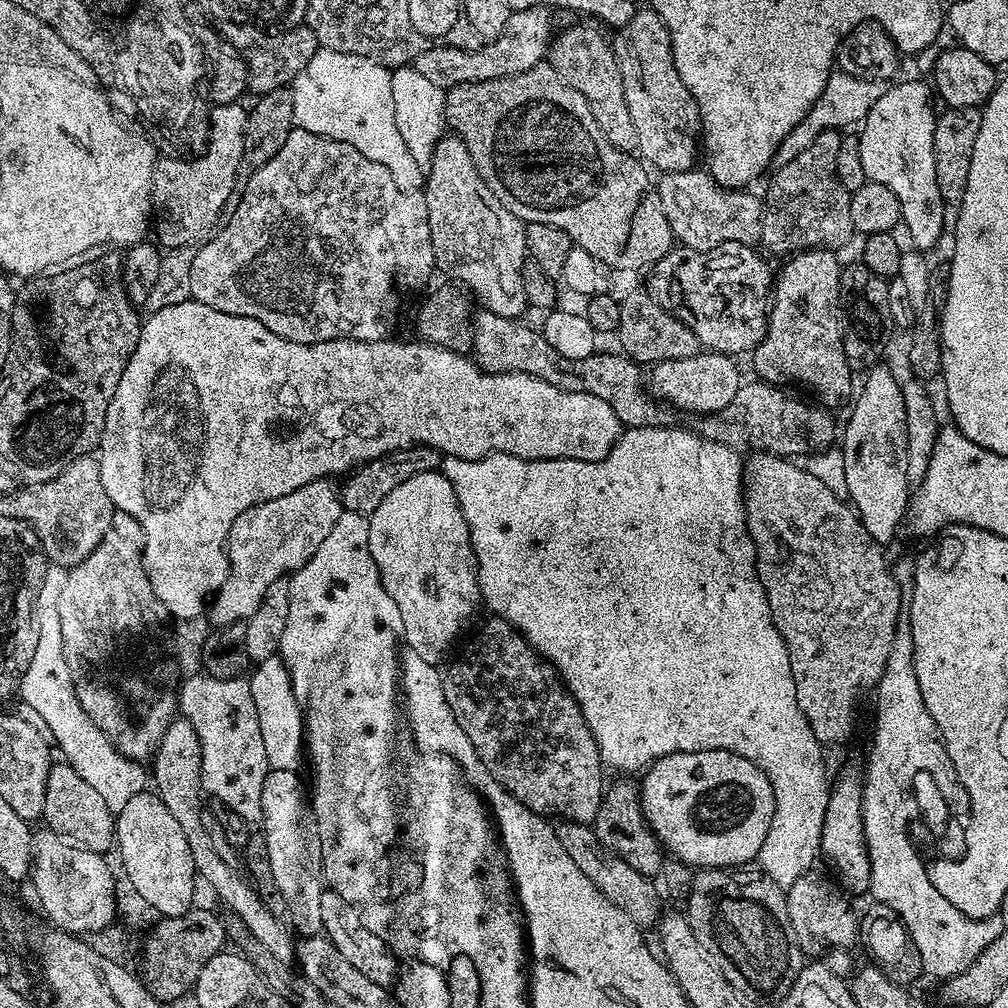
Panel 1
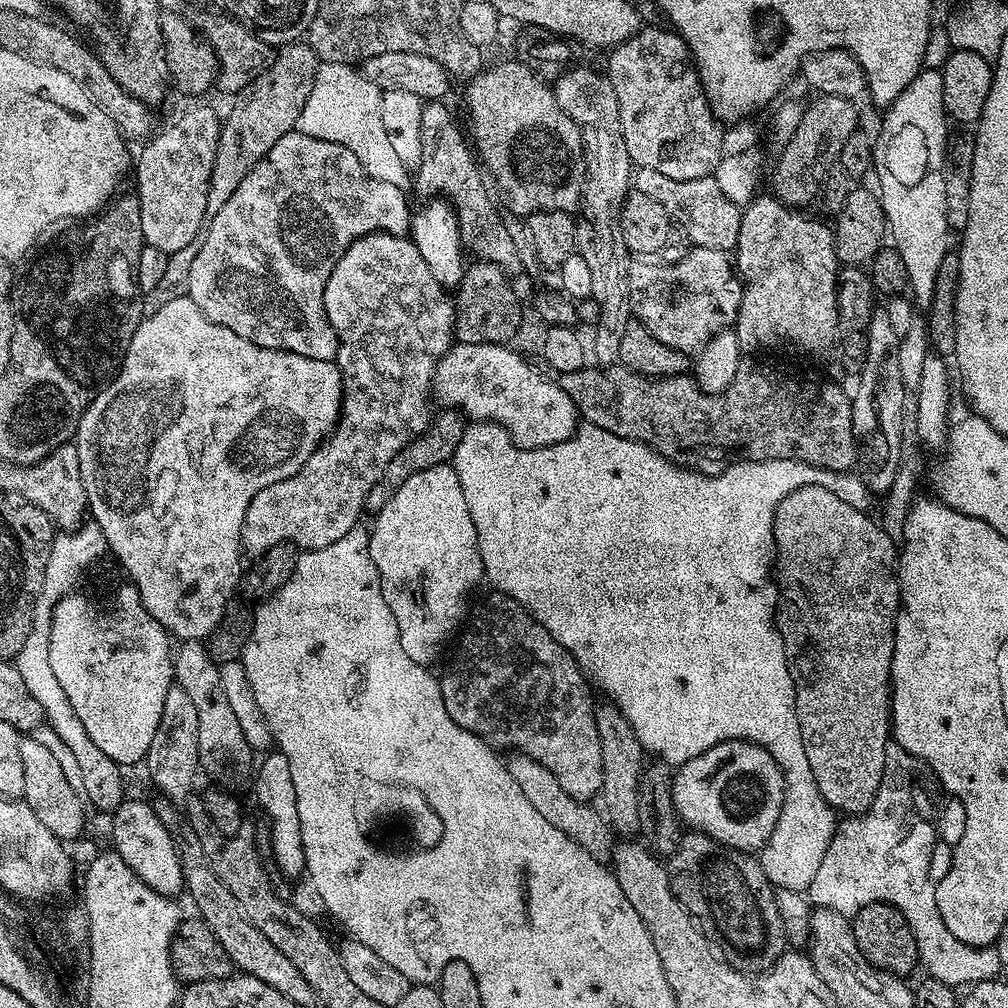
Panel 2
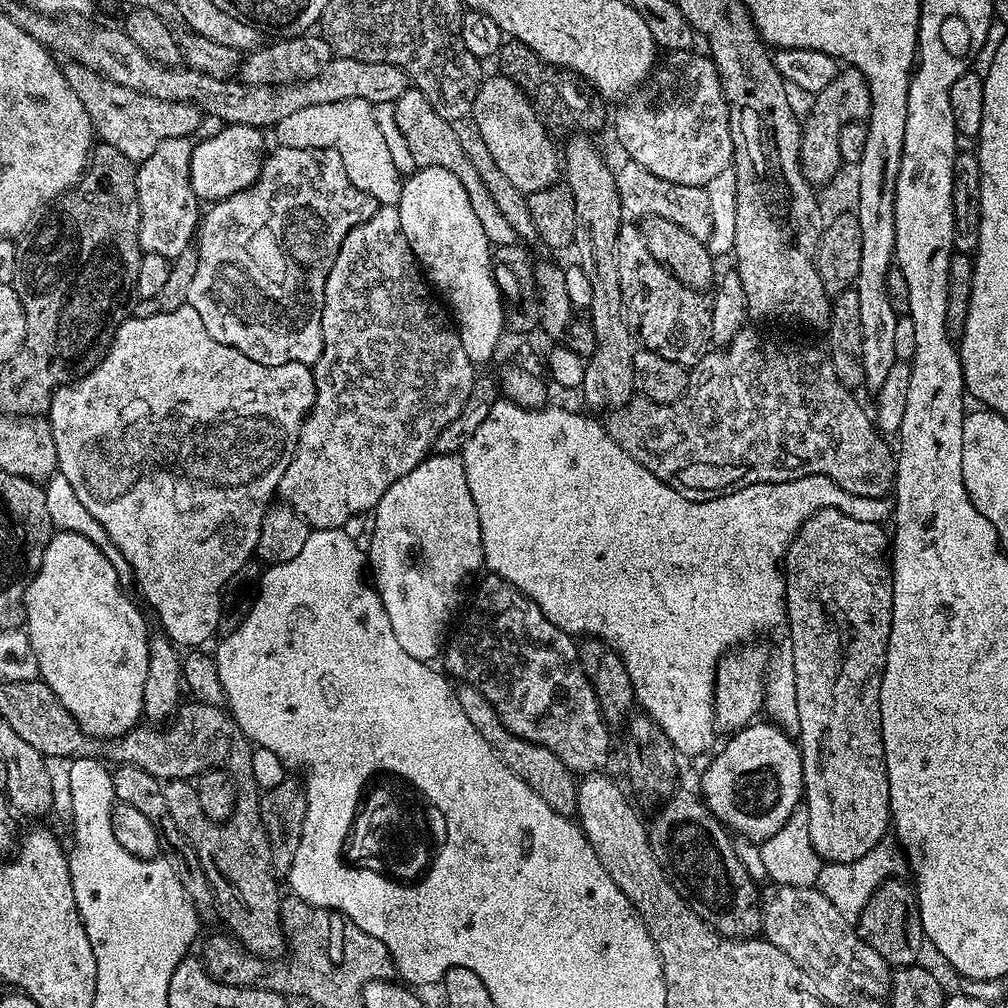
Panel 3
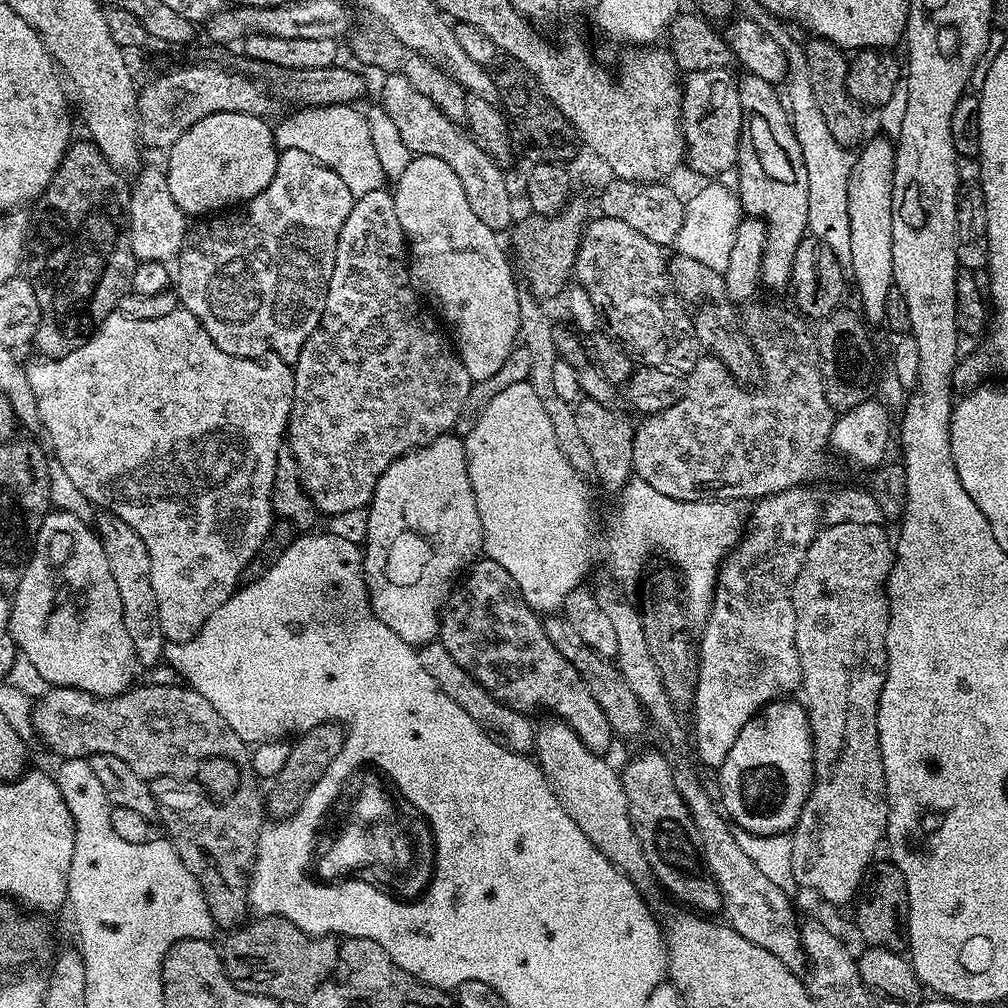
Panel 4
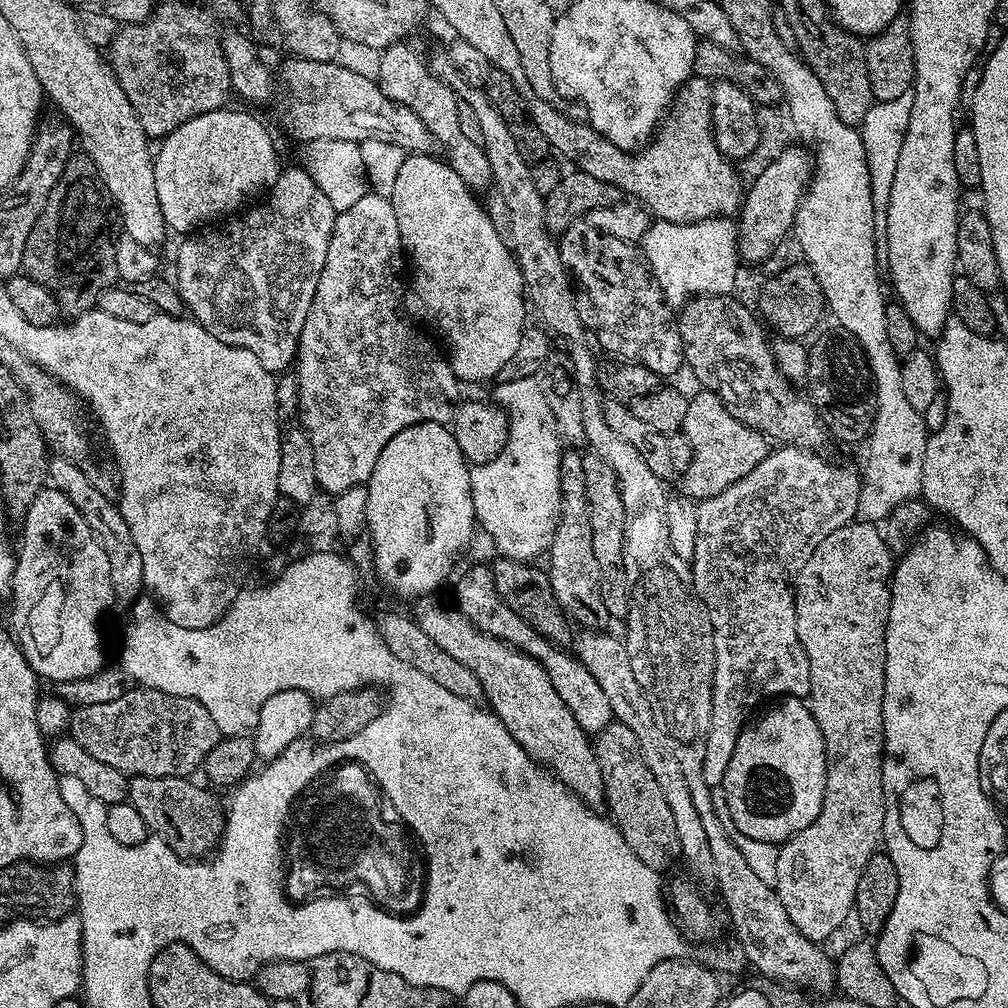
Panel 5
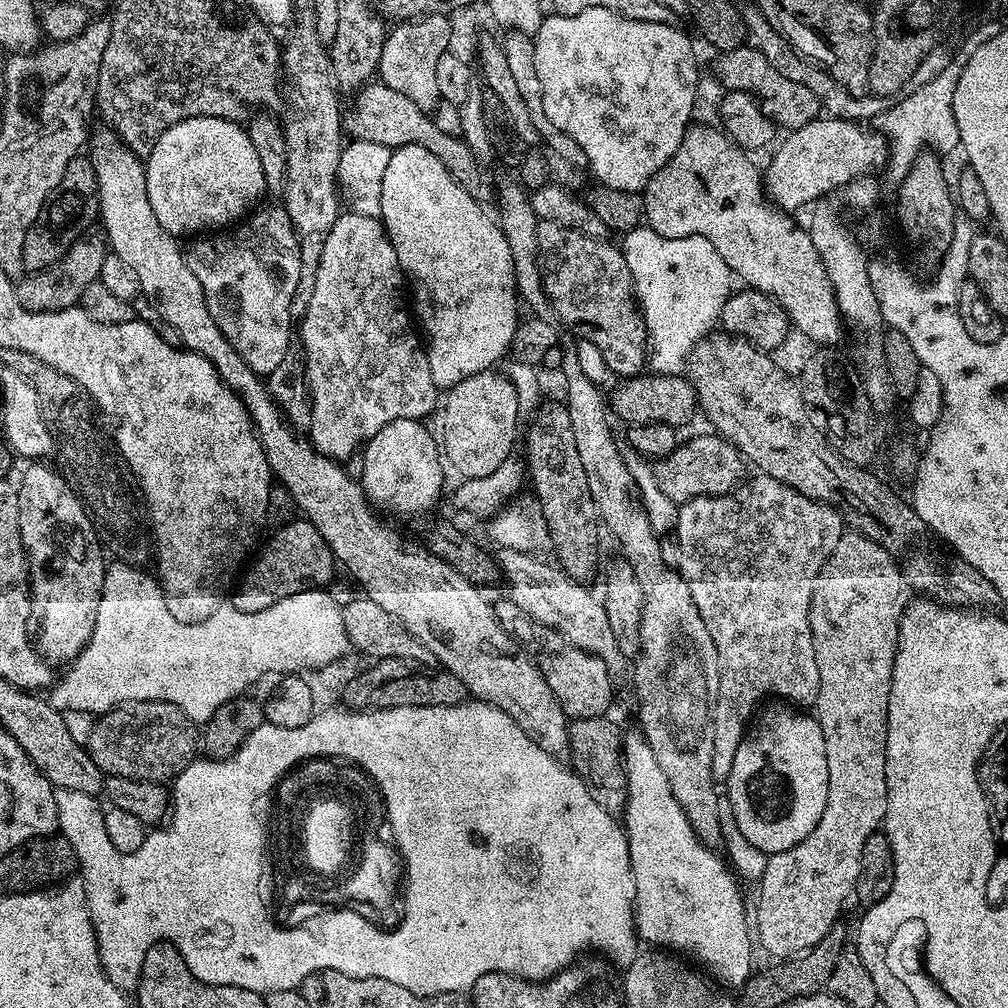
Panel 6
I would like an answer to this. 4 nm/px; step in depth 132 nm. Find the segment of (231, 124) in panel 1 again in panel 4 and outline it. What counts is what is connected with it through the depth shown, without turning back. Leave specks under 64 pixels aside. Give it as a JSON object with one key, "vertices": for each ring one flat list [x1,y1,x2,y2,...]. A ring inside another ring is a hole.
{"vertices":[[141,167,136,178,136,184,134,180,130,188,132,197,128,203,128,237,136,259,150,262,175,261,190,231,189,217,180,209,178,202,174,202,168,185,168,174,163,167]]}

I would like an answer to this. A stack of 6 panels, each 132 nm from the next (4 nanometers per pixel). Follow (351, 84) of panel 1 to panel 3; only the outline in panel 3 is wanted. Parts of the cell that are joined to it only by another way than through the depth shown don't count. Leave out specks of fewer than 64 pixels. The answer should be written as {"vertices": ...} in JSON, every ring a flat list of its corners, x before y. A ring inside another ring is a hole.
{"vertices":[[347,100,306,106,306,110,282,118,282,122,274,125,275,132,275,143,282,148,334,149,338,158,342,158,342,166,346,166,346,178,350,178,358,190,373,196,377,205,399,205,405,177,400,175,398,166,394,166,394,158,390,158,390,146,386,146,378,130,376,109,370,102]]}

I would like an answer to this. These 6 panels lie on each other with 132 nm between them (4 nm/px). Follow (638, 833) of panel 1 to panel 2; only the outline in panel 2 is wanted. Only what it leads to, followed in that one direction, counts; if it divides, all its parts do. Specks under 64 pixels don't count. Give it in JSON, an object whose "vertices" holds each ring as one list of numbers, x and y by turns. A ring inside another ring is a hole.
{"vertices":[[600,702,596,705,596,725,600,731,602,762,604,763,599,799,604,800,602,808,609,825,619,835,620,832,624,835,621,837,632,838,640,831,638,794,640,793,640,775,646,767,646,753,638,742,630,722,622,714,622,710,611,702,604,703]]}

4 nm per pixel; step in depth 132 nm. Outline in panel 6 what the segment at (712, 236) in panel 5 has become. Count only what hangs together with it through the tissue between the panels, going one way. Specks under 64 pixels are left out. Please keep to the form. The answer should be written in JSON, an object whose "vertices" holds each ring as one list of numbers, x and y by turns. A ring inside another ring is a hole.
{"vertices":[[647,226,623,233,622,251,632,275,638,307,644,318,644,329,650,341,650,368,662,376,674,376,685,371,688,356,698,340,703,340,717,327,722,306,734,291,734,277,730,266,722,262,722,254,701,236,666,238]]}

